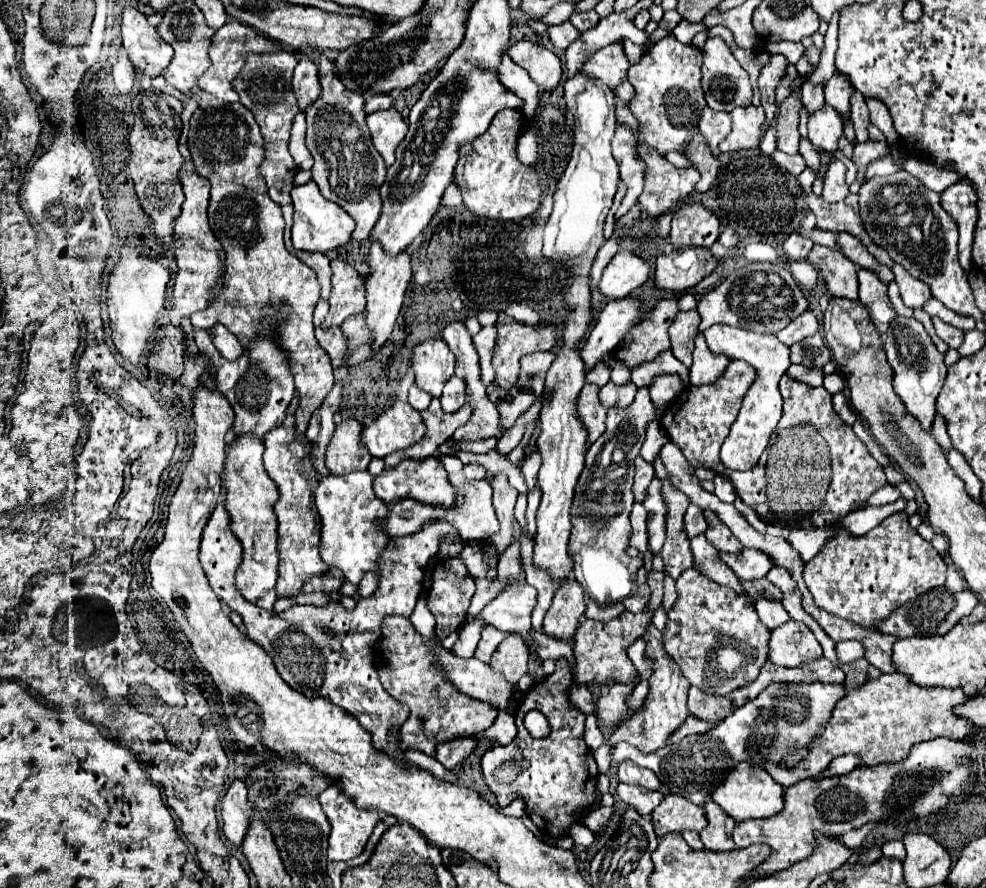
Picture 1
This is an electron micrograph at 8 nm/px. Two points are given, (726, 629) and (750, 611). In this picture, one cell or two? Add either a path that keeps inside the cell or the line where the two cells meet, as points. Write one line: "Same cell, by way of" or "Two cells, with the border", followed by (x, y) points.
Same cell, by way of (743, 621)

